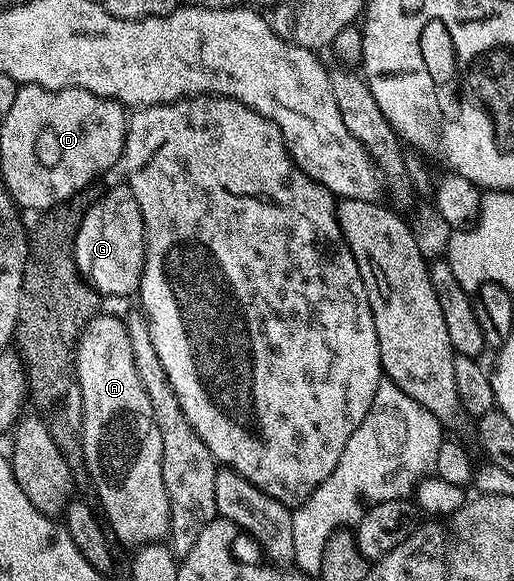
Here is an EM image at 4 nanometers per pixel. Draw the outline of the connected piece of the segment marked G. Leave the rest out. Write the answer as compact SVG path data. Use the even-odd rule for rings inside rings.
M120 182L117 188L97 195L84 216L76 235L76 265L85 282L96 289L101 297L132 296L140 291L140 279L146 258L146 230L138 198Z

